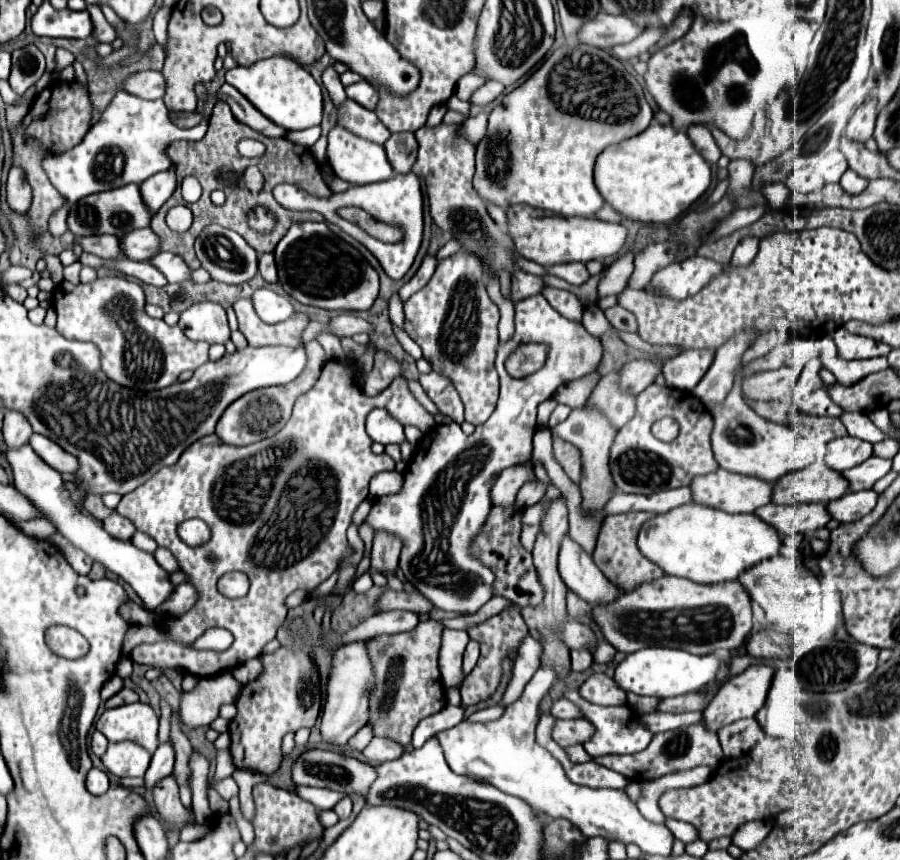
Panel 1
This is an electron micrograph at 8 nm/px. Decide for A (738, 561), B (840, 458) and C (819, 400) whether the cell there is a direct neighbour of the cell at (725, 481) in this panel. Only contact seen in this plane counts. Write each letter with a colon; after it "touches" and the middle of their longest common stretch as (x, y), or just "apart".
A: touches (722, 509)
B: apart
C: apart

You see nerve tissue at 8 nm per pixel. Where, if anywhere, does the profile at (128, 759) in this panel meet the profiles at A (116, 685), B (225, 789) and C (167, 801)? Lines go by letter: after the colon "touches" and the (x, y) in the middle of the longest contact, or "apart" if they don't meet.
A: apart
B: apart
C: apart

